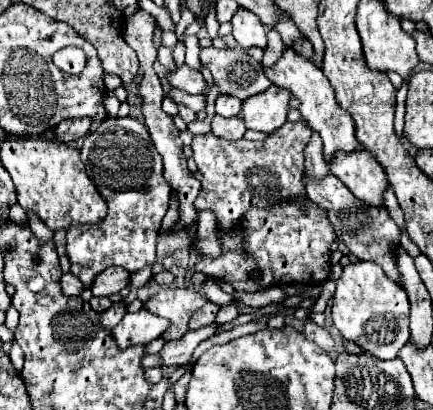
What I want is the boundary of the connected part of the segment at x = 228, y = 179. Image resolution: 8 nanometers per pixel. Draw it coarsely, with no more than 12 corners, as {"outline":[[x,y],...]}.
{"outline":[[312,129],[194,135],[198,211],[232,231],[252,205],[306,195]]}

